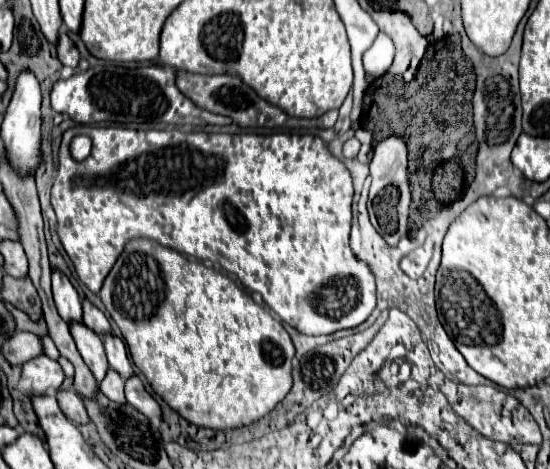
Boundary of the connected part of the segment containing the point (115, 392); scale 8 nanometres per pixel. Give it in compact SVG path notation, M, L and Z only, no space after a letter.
M109 370L107 372L107 376L105 376L105 380L99 384L99 388L101 388L101 392L111 400L111 402L117 402L117 404L125 404L127 400L125 400L125 394L123 394L123 386L125 386L125 382L117 376L117 372L113 372L113 370Z

